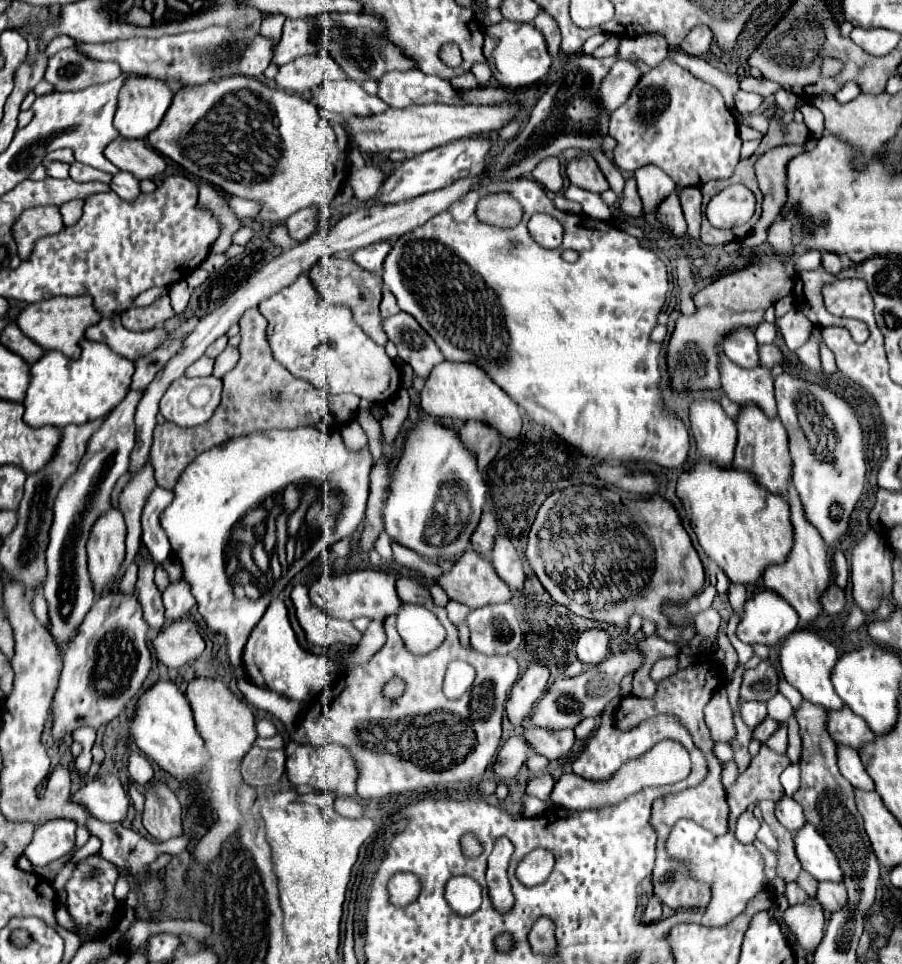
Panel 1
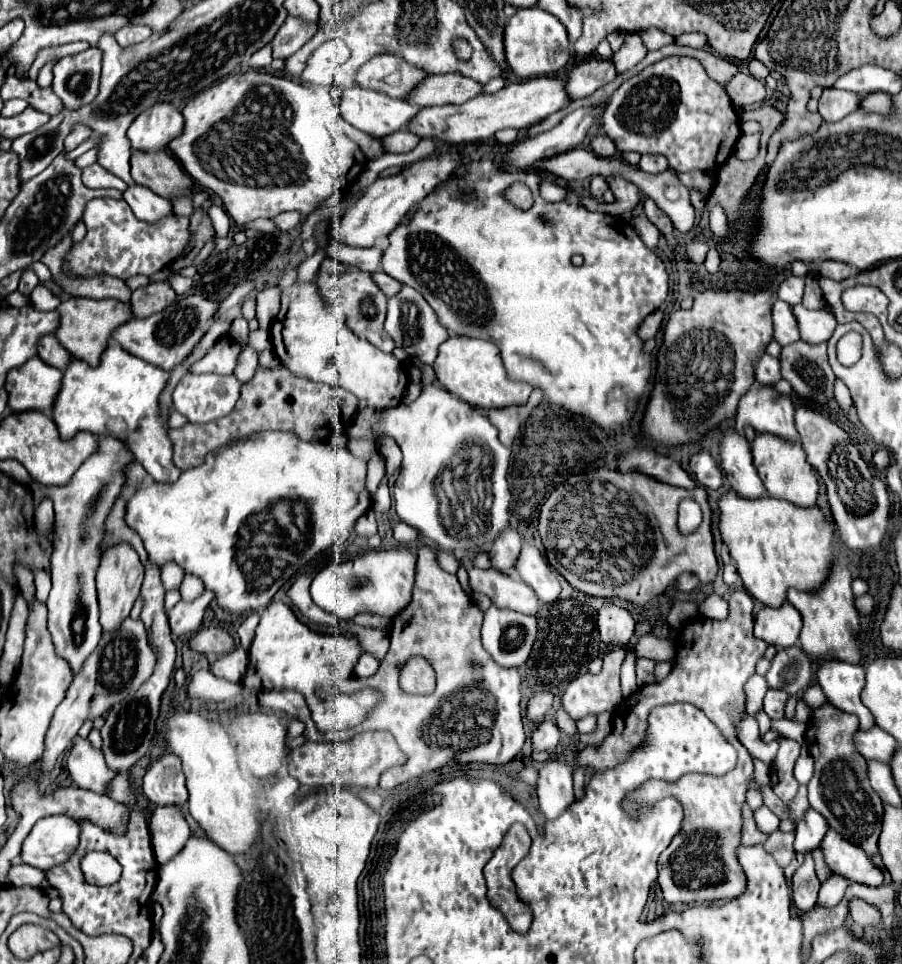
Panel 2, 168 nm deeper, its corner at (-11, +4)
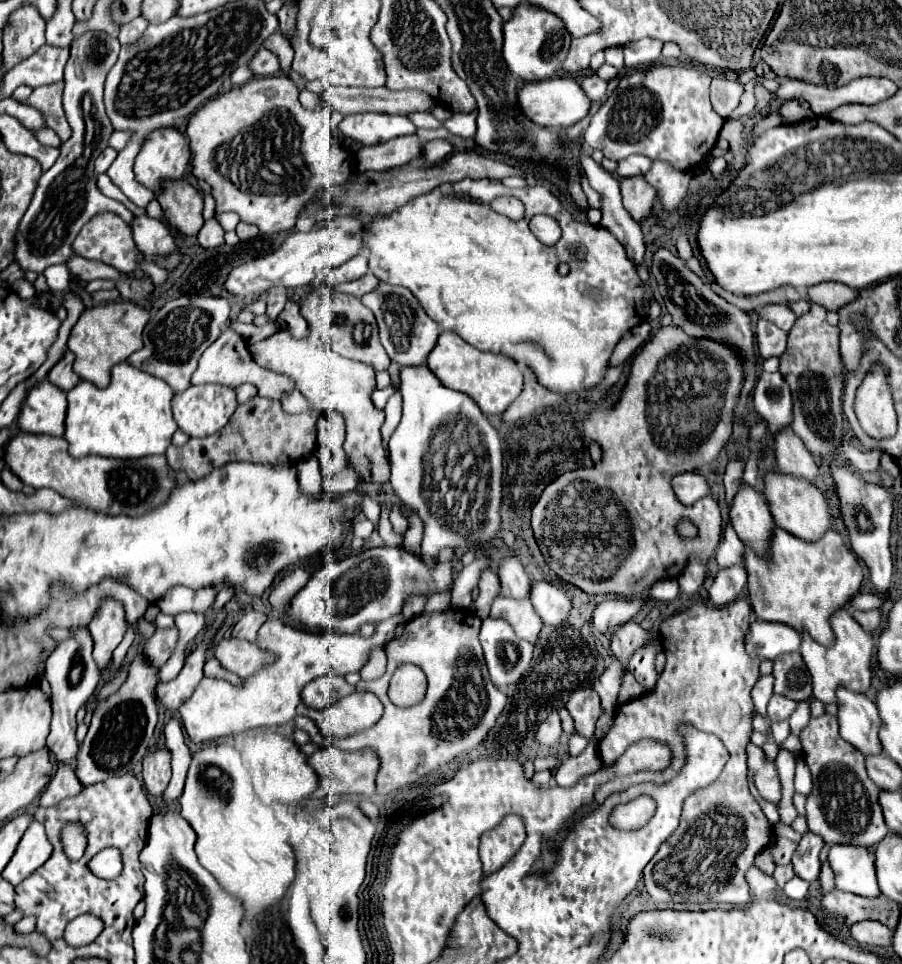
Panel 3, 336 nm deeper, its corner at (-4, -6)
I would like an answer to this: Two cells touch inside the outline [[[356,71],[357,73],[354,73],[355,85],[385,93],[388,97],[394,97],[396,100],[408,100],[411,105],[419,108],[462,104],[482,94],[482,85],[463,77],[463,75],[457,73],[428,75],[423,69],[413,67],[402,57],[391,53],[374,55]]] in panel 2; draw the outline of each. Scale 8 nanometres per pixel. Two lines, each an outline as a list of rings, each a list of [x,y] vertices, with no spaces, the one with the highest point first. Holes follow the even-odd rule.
[[[391,53],[374,55],[356,71],[355,85],[385,93],[396,100],[408,100],[419,81],[428,76],[423,69],[413,67]]]
[[[457,73],[428,75],[419,81],[408,102],[419,108],[456,105],[466,103],[479,94],[482,94],[482,85],[463,75]]]

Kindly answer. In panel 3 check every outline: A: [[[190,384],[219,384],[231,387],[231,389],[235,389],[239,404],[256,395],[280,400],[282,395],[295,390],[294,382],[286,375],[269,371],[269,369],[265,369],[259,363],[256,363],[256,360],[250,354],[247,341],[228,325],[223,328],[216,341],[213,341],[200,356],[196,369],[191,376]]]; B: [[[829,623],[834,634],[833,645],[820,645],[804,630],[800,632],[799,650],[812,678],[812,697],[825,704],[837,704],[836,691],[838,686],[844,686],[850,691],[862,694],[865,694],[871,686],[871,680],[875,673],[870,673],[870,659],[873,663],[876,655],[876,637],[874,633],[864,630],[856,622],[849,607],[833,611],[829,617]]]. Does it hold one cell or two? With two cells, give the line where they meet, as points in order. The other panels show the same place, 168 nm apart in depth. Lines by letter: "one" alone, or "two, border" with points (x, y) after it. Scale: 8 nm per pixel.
A: two, border (234, 388), (243, 383), (252, 383), (257, 388), (257, 394)
B: one

